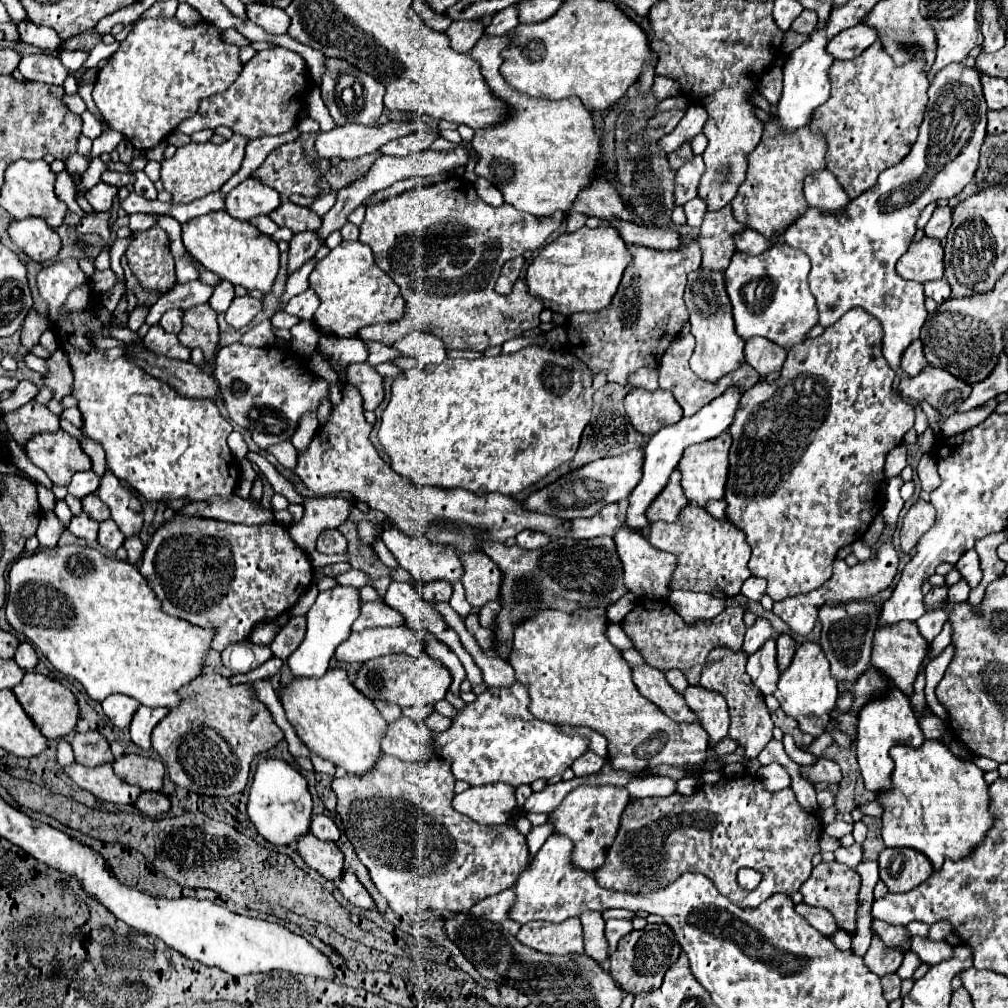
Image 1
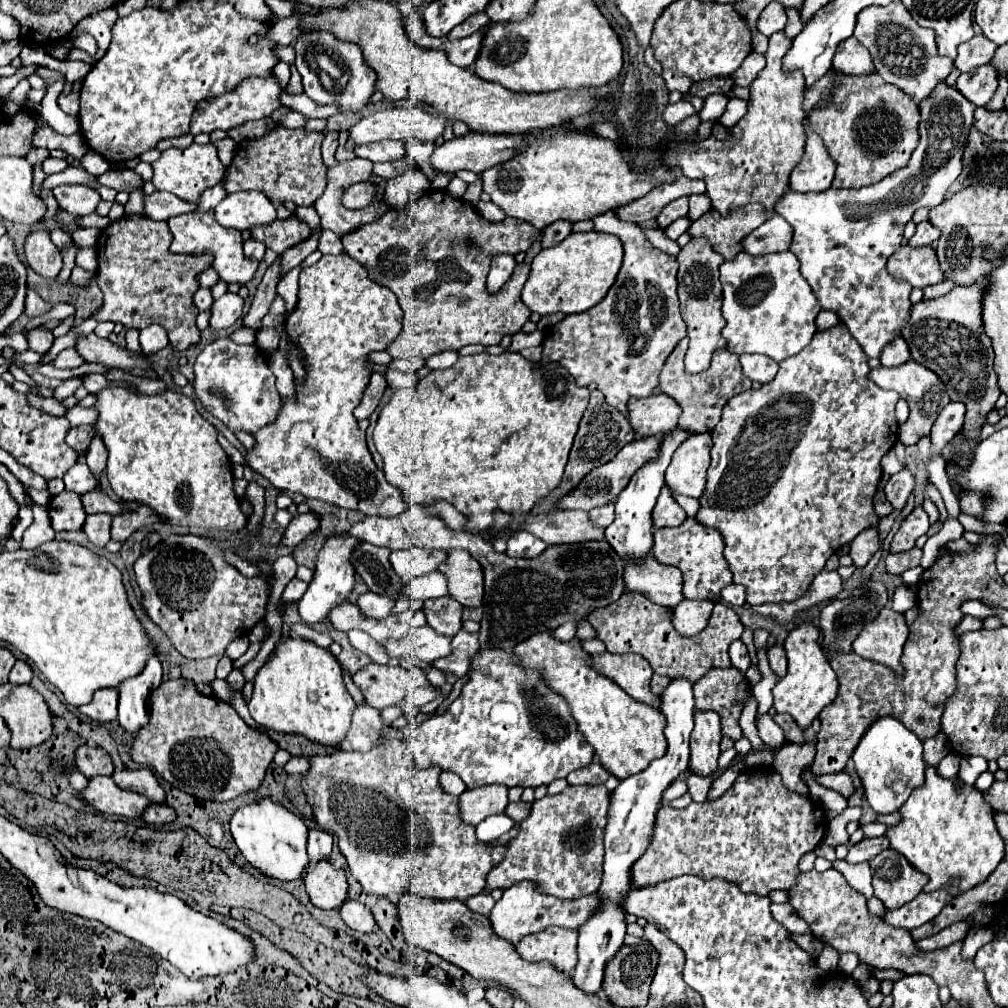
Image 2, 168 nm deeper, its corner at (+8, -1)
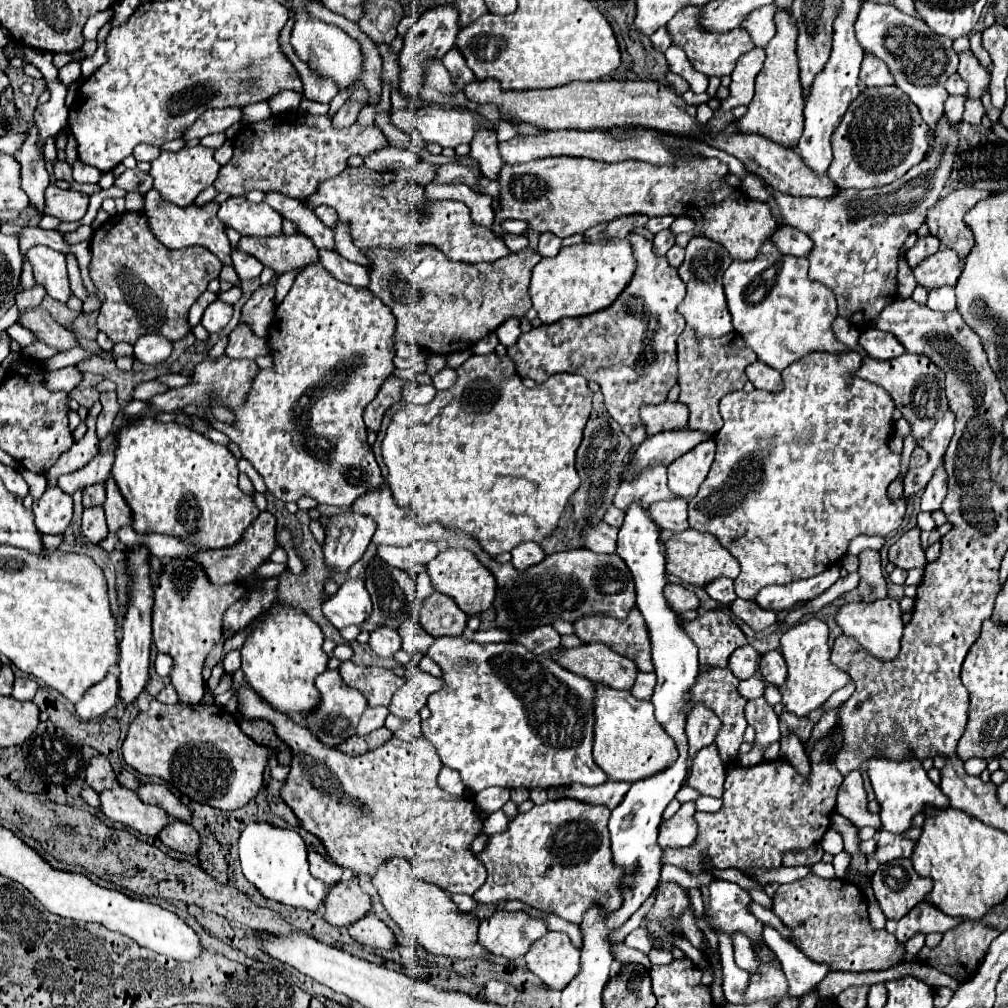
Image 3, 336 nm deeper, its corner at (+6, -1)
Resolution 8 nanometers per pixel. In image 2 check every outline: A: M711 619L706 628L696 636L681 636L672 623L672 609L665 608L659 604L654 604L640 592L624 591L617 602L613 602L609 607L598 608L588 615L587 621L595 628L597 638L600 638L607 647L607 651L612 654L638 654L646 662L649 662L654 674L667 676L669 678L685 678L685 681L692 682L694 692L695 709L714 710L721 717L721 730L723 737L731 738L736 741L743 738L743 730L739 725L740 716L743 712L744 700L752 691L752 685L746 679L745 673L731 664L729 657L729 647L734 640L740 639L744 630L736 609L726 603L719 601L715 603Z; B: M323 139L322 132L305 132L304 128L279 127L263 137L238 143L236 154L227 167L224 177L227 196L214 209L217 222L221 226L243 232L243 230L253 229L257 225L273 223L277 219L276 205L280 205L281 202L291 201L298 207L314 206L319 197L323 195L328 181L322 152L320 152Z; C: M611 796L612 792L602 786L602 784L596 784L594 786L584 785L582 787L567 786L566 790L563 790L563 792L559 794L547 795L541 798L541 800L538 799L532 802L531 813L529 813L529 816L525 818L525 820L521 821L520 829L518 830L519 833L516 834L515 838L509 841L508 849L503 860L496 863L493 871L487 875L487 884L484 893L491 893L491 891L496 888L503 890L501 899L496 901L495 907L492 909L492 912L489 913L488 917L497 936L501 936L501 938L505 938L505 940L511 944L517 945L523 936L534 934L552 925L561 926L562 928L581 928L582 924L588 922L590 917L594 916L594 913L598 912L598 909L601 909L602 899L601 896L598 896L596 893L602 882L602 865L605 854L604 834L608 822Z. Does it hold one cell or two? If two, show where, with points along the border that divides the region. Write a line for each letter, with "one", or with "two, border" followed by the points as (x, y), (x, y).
A: two, border (731, 666), (711, 667), (692, 683)
B: two, border (227, 193), (254, 189), (260, 191), (275, 205)
C: two, border (503, 891), (516, 881), (529, 879), (541, 891), (562, 898), (595, 893)

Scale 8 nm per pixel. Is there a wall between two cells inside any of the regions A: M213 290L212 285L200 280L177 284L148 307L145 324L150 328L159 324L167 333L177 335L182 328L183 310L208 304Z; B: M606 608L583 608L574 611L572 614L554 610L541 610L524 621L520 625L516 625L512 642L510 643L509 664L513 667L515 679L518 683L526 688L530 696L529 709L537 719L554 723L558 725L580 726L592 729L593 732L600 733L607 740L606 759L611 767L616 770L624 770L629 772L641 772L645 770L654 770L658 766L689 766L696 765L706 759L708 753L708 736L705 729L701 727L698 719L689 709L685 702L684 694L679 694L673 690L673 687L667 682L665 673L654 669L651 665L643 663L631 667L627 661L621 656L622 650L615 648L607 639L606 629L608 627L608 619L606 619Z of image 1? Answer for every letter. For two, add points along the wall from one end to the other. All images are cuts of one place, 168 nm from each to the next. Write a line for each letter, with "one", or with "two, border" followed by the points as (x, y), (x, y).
A: two, border (182, 310), (180, 308), (167, 310), (160, 317), (158, 323)
B: two, border (631, 667), (632, 682), (643, 696), (651, 700), (674, 720), (679, 722), (697, 722)

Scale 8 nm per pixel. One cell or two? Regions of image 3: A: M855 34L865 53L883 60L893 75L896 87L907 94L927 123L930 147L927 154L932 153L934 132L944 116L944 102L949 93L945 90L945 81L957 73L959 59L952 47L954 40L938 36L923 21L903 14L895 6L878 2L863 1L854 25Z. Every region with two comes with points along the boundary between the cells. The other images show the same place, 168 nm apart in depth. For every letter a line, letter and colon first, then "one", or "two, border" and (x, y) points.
A: one

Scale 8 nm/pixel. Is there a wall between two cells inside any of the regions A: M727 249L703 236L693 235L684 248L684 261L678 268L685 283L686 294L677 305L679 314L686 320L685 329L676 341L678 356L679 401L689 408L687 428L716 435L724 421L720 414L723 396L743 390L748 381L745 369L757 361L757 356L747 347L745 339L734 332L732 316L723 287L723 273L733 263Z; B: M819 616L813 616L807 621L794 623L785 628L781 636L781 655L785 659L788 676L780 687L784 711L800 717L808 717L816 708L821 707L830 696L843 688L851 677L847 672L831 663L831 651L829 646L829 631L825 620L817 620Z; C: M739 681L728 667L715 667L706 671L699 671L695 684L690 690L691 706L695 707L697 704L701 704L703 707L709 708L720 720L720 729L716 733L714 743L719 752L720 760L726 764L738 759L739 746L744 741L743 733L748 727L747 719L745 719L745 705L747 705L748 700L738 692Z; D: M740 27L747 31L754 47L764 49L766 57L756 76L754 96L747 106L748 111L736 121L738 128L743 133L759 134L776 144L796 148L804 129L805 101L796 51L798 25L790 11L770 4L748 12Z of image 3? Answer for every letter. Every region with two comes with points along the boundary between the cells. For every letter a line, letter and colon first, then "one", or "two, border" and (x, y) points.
A: two, border (686, 325), (688, 324), (699, 336), (718, 337), (726, 332), (733, 331)
B: one
C: one
D: two, border (777, 8), (773, 14), (775, 31), (764, 46), (764, 49)

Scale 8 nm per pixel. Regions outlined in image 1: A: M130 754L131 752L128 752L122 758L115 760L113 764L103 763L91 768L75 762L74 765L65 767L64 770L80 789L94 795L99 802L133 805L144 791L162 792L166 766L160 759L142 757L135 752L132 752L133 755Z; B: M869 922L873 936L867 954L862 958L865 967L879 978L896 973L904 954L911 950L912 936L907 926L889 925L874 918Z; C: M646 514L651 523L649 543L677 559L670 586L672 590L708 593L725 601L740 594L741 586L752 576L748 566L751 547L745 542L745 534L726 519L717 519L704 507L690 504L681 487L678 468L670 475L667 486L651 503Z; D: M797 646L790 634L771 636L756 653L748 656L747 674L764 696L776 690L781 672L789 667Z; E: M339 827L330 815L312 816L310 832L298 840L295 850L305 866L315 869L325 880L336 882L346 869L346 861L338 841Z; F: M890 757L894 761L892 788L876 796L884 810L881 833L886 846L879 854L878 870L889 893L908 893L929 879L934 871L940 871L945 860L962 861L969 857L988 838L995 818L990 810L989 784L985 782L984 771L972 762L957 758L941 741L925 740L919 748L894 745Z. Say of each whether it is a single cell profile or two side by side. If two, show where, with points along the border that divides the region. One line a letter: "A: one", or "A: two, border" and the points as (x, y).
A: two, border (112, 764), (113, 771), (120, 778), (129, 783), (137, 784), (144, 790)
B: two, border (873, 935), (876, 935), (886, 946), (898, 949), (903, 954)
C: two, border (689, 504), (680, 511), (675, 520), (670, 522), (654, 521), (651, 523)
D: two, border (775, 637), (775, 658), (780, 672)
E: two, border (310, 832), (321, 840), (337, 842)
F: two, border (886, 848), (907, 847), (919, 850), (928, 859), (934, 870)

